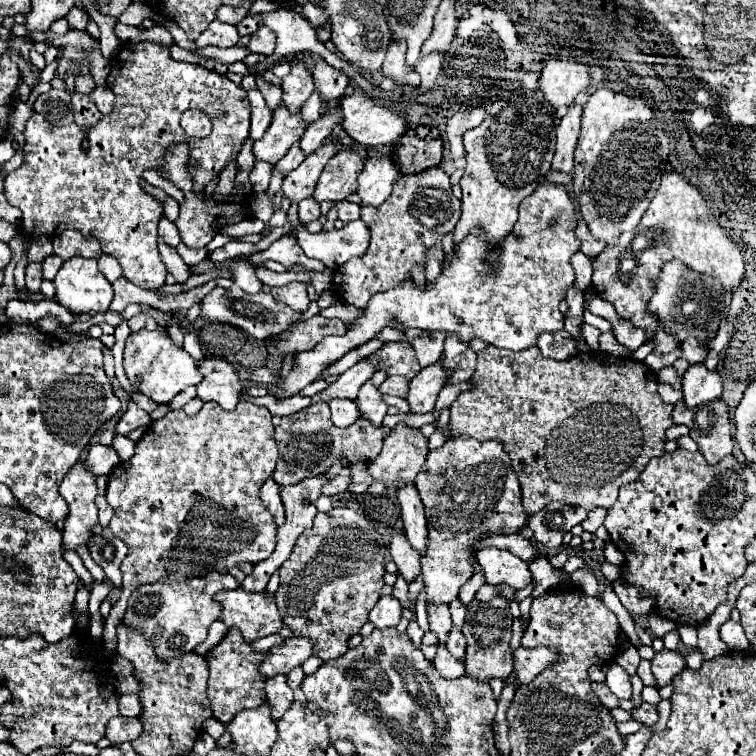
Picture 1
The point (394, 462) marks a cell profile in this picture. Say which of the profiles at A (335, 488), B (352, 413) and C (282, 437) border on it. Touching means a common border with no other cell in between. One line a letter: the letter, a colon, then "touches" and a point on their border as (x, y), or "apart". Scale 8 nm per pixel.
A: apart
B: apart
C: touches (376, 457)

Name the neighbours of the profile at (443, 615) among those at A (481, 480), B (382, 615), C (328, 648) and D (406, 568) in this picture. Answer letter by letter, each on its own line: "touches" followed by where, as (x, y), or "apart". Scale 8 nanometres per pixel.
A: touches (437, 604)
B: apart
C: apart
D: apart

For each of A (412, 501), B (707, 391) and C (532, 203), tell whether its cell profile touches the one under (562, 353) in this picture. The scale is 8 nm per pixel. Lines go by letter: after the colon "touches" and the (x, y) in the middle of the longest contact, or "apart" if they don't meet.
A: apart
B: apart
C: touches (548, 331)

